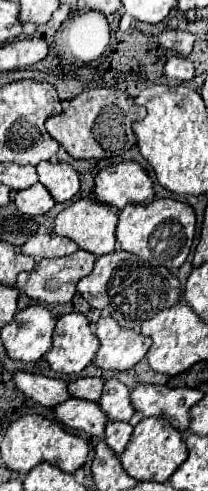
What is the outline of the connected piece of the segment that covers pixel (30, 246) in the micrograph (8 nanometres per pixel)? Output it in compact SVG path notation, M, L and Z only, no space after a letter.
M35 235L21 247L21 253L31 255L35 259L43 259L43 257L67 257L77 249L79 247L71 239L59 235Z

